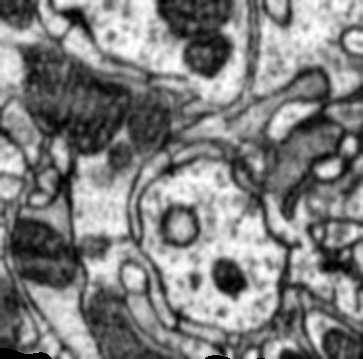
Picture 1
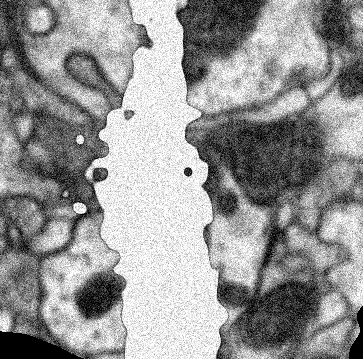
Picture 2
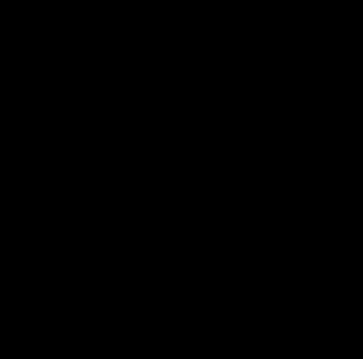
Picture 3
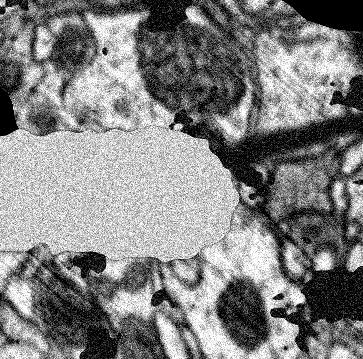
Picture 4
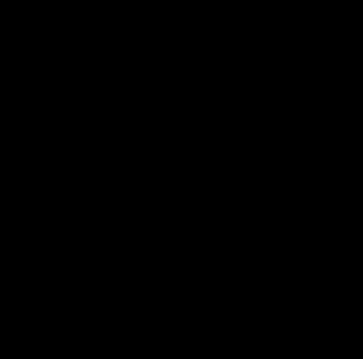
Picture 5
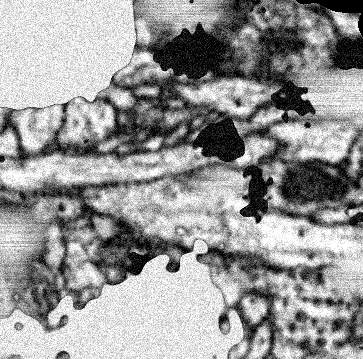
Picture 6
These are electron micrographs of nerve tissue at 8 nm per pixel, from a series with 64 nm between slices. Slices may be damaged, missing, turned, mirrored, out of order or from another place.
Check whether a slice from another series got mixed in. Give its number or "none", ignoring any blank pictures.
6

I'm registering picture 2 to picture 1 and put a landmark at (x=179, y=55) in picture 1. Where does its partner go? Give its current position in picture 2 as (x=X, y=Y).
(x=215, y=67)

